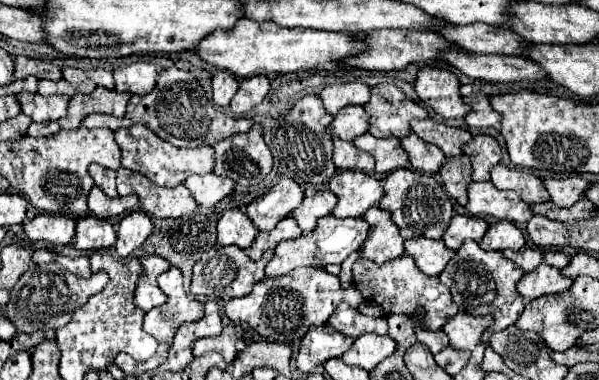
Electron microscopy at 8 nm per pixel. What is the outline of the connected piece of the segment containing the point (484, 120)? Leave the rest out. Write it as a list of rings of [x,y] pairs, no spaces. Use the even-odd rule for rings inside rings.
[[[473,95],[469,99],[473,111],[465,117],[465,123],[469,127],[495,127],[499,129],[501,125],[501,113],[497,113],[491,105],[489,105],[489,97],[485,95]]]

